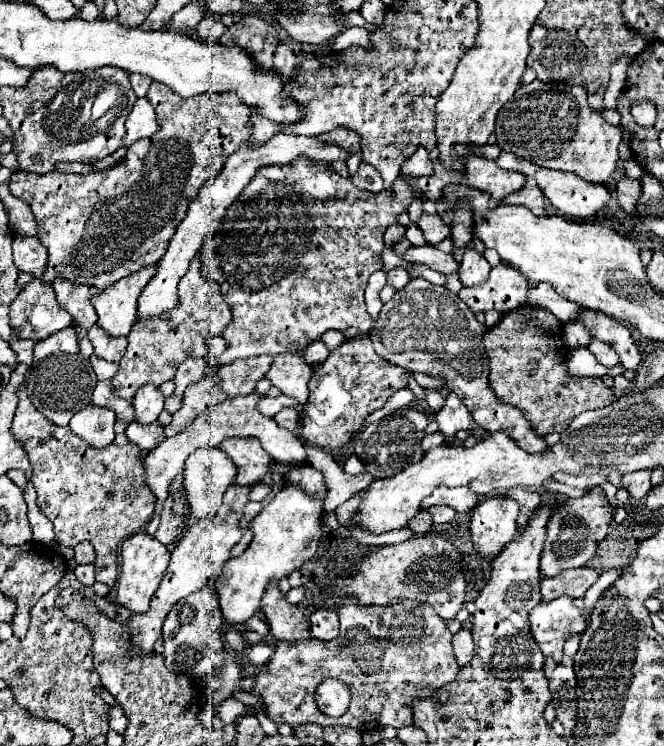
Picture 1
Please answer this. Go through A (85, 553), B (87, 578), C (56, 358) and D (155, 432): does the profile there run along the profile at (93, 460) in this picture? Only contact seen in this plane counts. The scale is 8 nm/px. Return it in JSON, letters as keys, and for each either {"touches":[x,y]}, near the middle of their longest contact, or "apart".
{"A":{"touches":[91,544]},"B":{"touches":[94,573]},"C":{"touches":[39,410]},"D":{"touches":[136,445]}}

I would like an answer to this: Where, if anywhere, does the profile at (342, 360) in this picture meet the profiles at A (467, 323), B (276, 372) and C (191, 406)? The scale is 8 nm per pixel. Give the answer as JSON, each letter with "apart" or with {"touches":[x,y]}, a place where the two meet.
{"A":{"touches":[385,358]},"B":{"touches":[308,387]},"C":{"touches":[356,336]}}

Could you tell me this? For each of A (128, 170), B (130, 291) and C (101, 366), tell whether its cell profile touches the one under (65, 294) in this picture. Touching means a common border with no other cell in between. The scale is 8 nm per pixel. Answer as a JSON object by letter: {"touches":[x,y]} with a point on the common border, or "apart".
{"A":{"touches":[76,283]},"B":{"touches":[93,306]},"C":"apart"}

